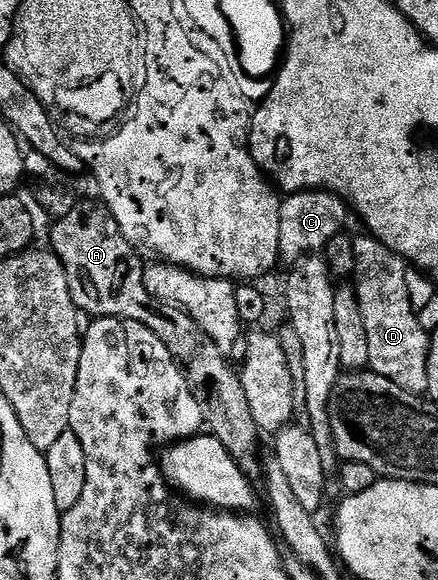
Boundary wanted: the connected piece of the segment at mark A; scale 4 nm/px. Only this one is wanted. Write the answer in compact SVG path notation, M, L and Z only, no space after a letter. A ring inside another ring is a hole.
M77 203L74 211L70 211L70 215L55 218L51 222L50 249L66 271L72 301L81 314L87 315L89 313L89 318L92 319L121 317L137 321L150 331L154 331L154 335L158 335L158 339L162 339L162 343L166 343L170 355L180 366L188 381L190 395L194 395L194 399L202 411L204 429L211 436L216 437L218 443L222 443L222 447L226 447L226 451L230 451L230 455L248 478L255 478L255 473L257 476L262 469L261 458L259 456L256 458L258 430L254 423L254 415L250 415L250 403L246 403L246 391L242 391L239 372L234 368L234 365L232 369L231 363L228 362L229 358L216 346L214 339L210 339L210 335L206 335L206 331L202 331L202 327L198 327L198 323L194 323L194 319L190 319L188 313L179 309L177 305L162 307L161 302L152 297L150 291L146 291L145 262L140 261L139 255L141 256L141 254L129 243L126 235L122 235L122 227L118 227L108 206L103 203L97 203L97 205Z

